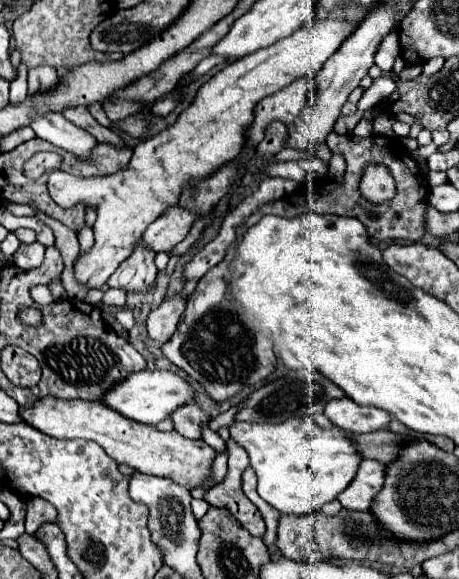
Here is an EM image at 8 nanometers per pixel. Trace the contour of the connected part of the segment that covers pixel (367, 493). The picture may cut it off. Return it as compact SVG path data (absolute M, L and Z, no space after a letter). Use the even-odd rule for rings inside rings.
M363 459L357 477L351 485L337 497L345 509L369 511L375 495L385 485L385 465L373 459Z

